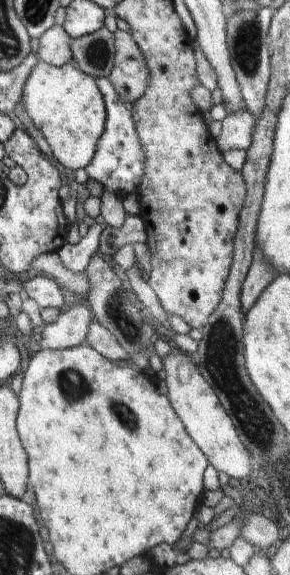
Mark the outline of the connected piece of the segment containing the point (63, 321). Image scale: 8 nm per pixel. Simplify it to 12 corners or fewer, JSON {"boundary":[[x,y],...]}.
{"boundary":[[86,305],[67,307],[43,328],[41,347],[80,346],[94,315]]}

